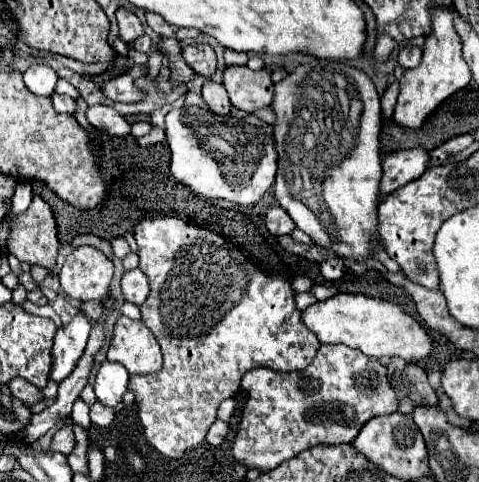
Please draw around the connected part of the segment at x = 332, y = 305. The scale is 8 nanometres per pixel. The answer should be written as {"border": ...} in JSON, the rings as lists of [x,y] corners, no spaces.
{"border":[[[341,293],[327,301],[313,303],[301,313],[301,319],[321,343],[359,347],[367,357],[401,357],[405,361],[419,361],[431,353],[431,339],[425,329],[411,315],[403,313],[399,305],[389,301]]]}

